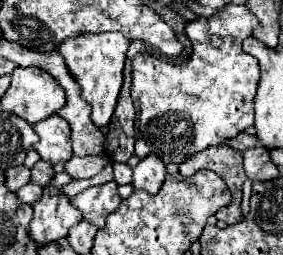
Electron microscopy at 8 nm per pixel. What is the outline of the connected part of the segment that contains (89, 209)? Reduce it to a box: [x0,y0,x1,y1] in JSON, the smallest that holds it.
[71,183,121,229]

